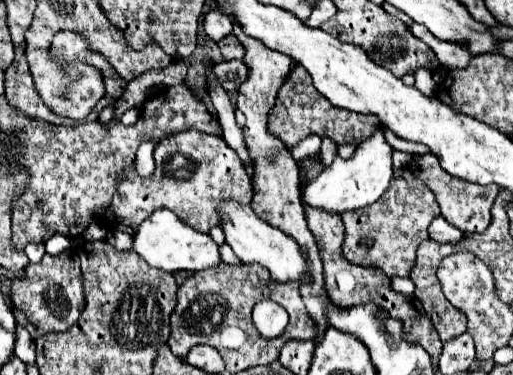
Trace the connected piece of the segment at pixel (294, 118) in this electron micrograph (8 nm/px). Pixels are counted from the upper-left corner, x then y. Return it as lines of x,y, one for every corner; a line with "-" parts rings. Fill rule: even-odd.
301,65
291,67
287,81
283,83
283,87
279,91
279,99
277,99
275,107
271,109
269,121
267,121
269,133
275,135
277,139
281,139
281,143
289,149
293,145
297,145
301,139
305,139
307,135
329,137
337,145
343,145
343,143
359,145
367,137
371,137
379,127
381,127
381,123
373,115
351,113
347,109
327,103
327,99
323,99
323,95
319,95
315,91
315,87
311,83
311,75
307,75
307,71
303,71

